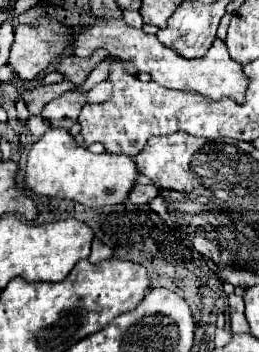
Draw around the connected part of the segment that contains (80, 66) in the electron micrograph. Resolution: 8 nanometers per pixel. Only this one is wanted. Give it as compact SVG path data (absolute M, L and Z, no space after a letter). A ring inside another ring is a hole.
M97 50L97 52L93 52L89 58L65 56L65 60L61 60L61 64L57 66L57 70L59 70L61 74L65 74L67 80L71 80L73 84L81 86L81 84L87 80L87 76L91 74L91 70L93 70L99 62L103 62L107 56L109 56L107 50Z

